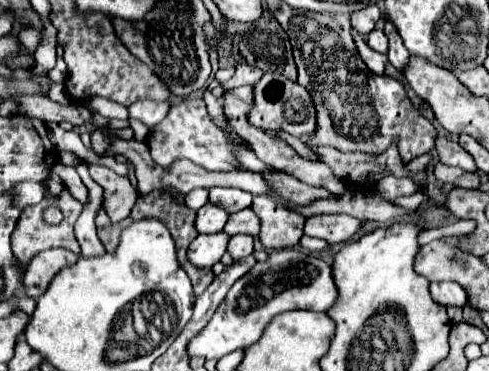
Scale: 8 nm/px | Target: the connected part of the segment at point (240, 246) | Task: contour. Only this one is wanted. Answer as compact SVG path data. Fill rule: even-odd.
M249 234L231 236L227 252L233 256L233 260L241 260L241 258L253 254L253 236L249 236Z

